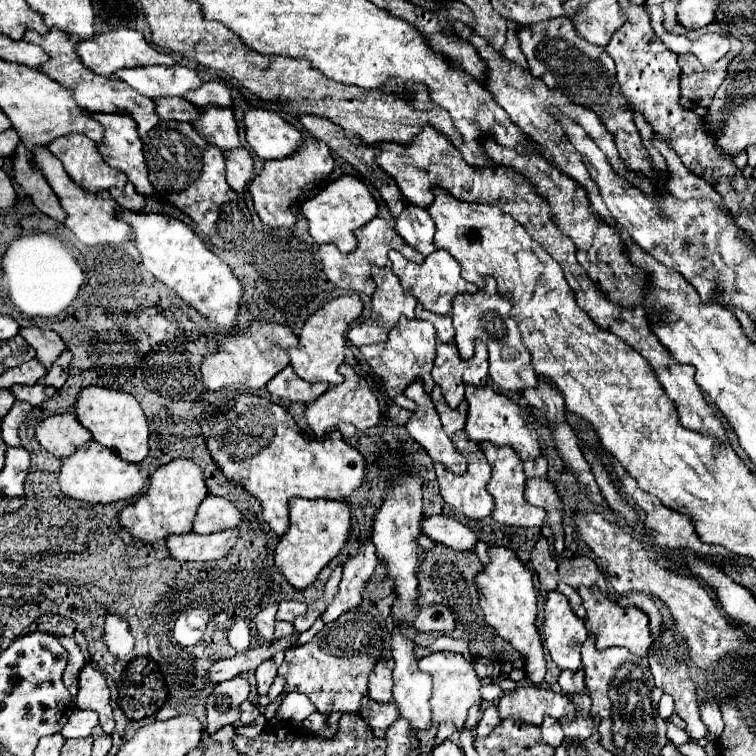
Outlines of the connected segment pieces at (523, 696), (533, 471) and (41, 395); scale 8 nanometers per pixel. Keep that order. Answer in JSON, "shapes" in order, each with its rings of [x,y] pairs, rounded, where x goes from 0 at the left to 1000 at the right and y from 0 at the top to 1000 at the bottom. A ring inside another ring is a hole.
{"shapes":[[[[690,907],[675,918],[667,918],[659,929],[659,939],[661,950],[683,947],[704,960],[714,960],[722,947],[762,950],[762,937],[746,918],[712,907]]],[[[717,603],[712,608],[693,611],[696,632],[722,632],[722,622],[725,622],[725,614],[722,614],[722,606],[717,606]]],[[[21,508],[16,513],[16,521],[21,529],[32,529],[42,537],[56,537],[56,532],[61,532],[63,526],[69,526],[74,521],[74,513],[58,511],[58,508],[45,508],[45,511],[26,511]]]]}

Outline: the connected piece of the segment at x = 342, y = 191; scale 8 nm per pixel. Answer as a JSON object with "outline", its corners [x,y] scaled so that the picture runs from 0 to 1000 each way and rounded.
{"outline":[[[455,230],[447,238],[442,238],[439,243],[434,243],[415,262],[399,267],[399,280],[407,288],[410,312],[421,323],[442,323],[450,333],[460,336],[460,333],[466,333],[471,328],[471,312],[468,312],[468,307],[476,299],[481,299],[487,291],[492,291],[492,288],[500,286],[500,270],[492,262],[487,246],[476,235]]]}

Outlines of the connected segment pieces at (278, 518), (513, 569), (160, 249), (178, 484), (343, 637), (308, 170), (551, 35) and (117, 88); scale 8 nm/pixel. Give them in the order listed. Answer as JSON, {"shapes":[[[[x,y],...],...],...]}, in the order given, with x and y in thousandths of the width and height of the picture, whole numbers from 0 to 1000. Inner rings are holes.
{"shapes":[[[[323,521],[312,526],[294,548],[283,548],[267,569],[278,603],[291,614],[288,619],[302,635],[323,643],[344,661],[349,688],[368,709],[378,706],[384,696],[384,659],[458,661],[481,640],[487,627],[484,608],[455,585],[447,569],[429,582],[405,582],[373,537],[344,524]]],[[[646,725],[648,746],[630,762],[635,804],[640,810],[643,823],[669,847],[675,849],[693,870],[696,897],[704,905],[717,905],[722,892],[722,873],[714,849],[714,839],[709,831],[709,780],[704,757],[683,738],[683,733],[672,725]]],[[[159,275],[159,288],[175,299],[177,320],[188,336],[188,349],[212,373],[228,381],[246,402],[257,405],[278,426],[299,437],[312,434],[323,389],[320,373],[299,347],[294,347],[280,331],[270,325],[265,312],[249,296],[220,283],[169,280],[164,275]]],[[[230,606],[201,627],[193,653],[183,664],[169,667],[159,677],[159,693],[177,712],[190,717],[217,714],[225,706],[249,706],[254,704],[257,680],[272,656],[275,656],[275,643],[265,616],[249,606]]],[[[471,807],[455,810],[447,820],[429,825],[413,849],[376,862],[378,870],[368,884],[368,894],[378,899],[373,918],[405,918],[429,947],[439,942],[476,944],[479,923],[487,921],[487,894],[505,870],[511,847],[516,847],[513,831],[505,831],[495,815]]],[[[405,183],[399,196],[381,206],[378,212],[357,212],[349,217],[347,228],[331,241],[331,257],[336,265],[339,283],[344,291],[357,302],[386,302],[392,299],[394,288],[389,286],[389,267],[403,265],[402,258],[426,238],[435,235],[442,222],[442,210],[437,204],[437,196],[415,183]]],[[[730,24],[714,32],[690,34],[685,40],[685,53],[701,85],[704,101],[720,106],[725,116],[746,122],[746,127],[751,127],[757,135],[786,146],[804,169],[804,175],[812,180],[817,204],[825,212],[828,222],[849,228],[857,235],[862,233],[868,235],[857,212],[857,201],[849,193],[847,177],[839,167],[839,151],[825,127],[820,127],[820,114],[815,111],[812,79],[804,74],[804,69],[796,61],[772,56],[767,48],[762,48],[759,34],[751,24]]],[[[69,37],[58,48],[50,45],[50,42],[45,42],[45,40],[37,40],[32,53],[42,56],[42,58],[50,58],[66,74],[66,79],[56,87],[56,95],[61,101],[66,101],[69,106],[79,108],[82,114],[98,119],[98,132],[111,146],[116,146],[122,151],[127,151],[127,148],[169,151],[169,153],[175,153],[175,159],[180,159],[185,180],[193,180],[193,175],[198,175],[209,164],[212,153],[206,153],[206,138],[204,138],[204,132],[183,124],[177,116],[169,116],[169,111],[164,111],[153,101],[130,101],[119,90],[114,90],[111,82],[103,74],[103,69],[101,69],[101,58],[95,56],[95,50],[90,45],[85,45],[85,42],[74,40],[74,37]]]]}

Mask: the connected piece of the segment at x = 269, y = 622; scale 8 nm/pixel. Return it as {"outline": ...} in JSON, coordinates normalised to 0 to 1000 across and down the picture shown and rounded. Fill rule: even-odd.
{"outline":[[[352,802],[344,807],[344,812],[336,817],[339,833],[341,839],[352,847],[352,849],[362,849],[362,831],[365,831],[365,802]]]}

